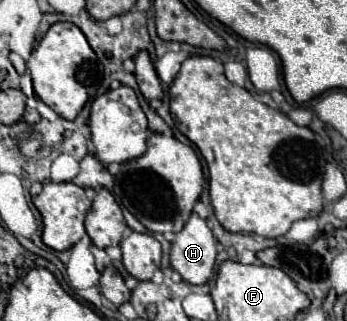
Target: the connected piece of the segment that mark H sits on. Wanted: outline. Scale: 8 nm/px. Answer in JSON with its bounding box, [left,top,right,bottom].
[170,213,216,285]

